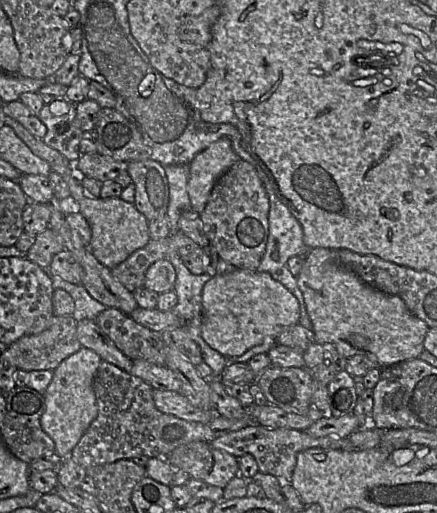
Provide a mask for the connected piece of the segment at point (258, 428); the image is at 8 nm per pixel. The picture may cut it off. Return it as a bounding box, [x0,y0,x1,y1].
[209,423,345,485]

